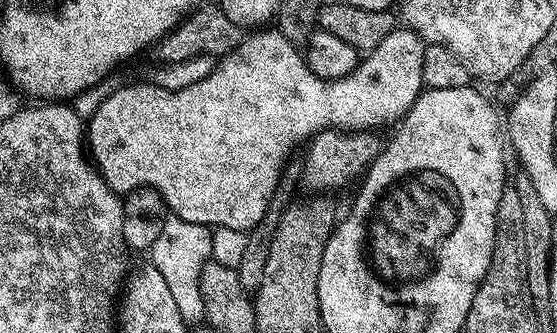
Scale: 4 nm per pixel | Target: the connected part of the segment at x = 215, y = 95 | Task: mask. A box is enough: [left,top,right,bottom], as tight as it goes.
[88,29,424,233]

